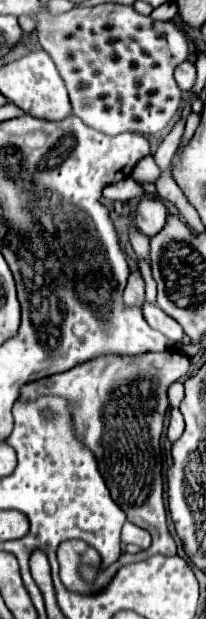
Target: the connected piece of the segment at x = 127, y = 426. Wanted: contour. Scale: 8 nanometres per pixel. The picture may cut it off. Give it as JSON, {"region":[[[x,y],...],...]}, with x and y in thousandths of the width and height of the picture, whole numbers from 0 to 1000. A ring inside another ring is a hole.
{"region":[[[854,564],[786,570],[699,570],[660,577],[515,574],[369,590],[340,599],[126,619],[97,628],[87,648],[175,648],[204,638],[291,638],[340,651],[359,703],[379,703],[379,709],[456,732],[485,767],[505,771],[544,803],[573,809],[631,845],[718,855],[718,861],[738,864],[738,880],[718,887],[684,895],[587,897],[534,913],[524,922],[471,931],[451,943],[408,940],[379,919],[403,911],[476,916],[490,911],[481,893],[408,874],[354,871],[301,876],[272,897],[286,931],[320,952],[383,960],[456,961],[500,953],[573,919],[612,910],[684,906],[757,895],[859,895],[854,877],[806,851],[806,826],[786,806],[777,706],[796,693],[796,667],[825,654],[806,632],[845,616],[883,612],[913,603],[913,593],[913,577],[874,574]]]}

